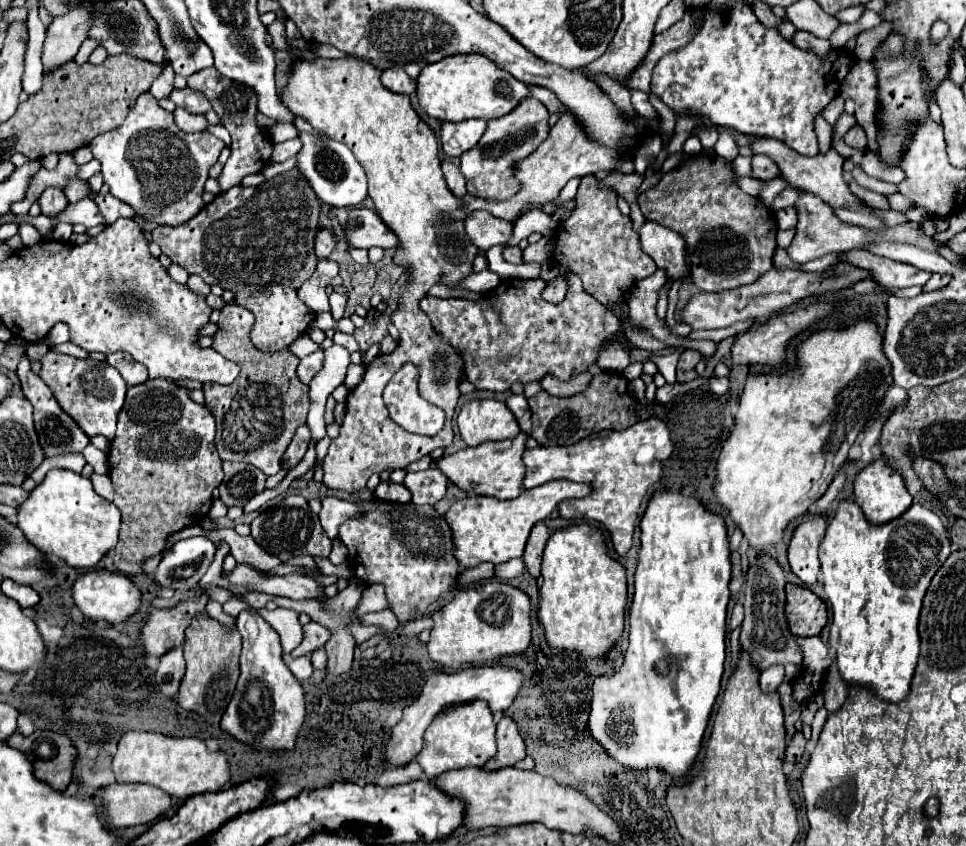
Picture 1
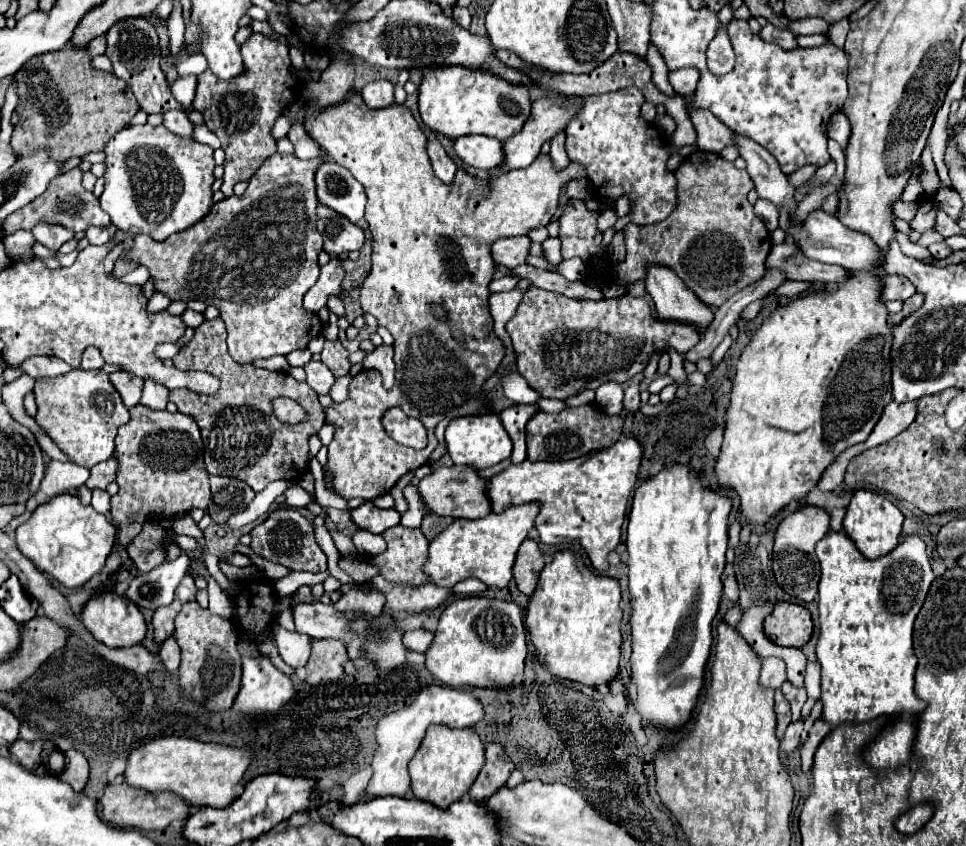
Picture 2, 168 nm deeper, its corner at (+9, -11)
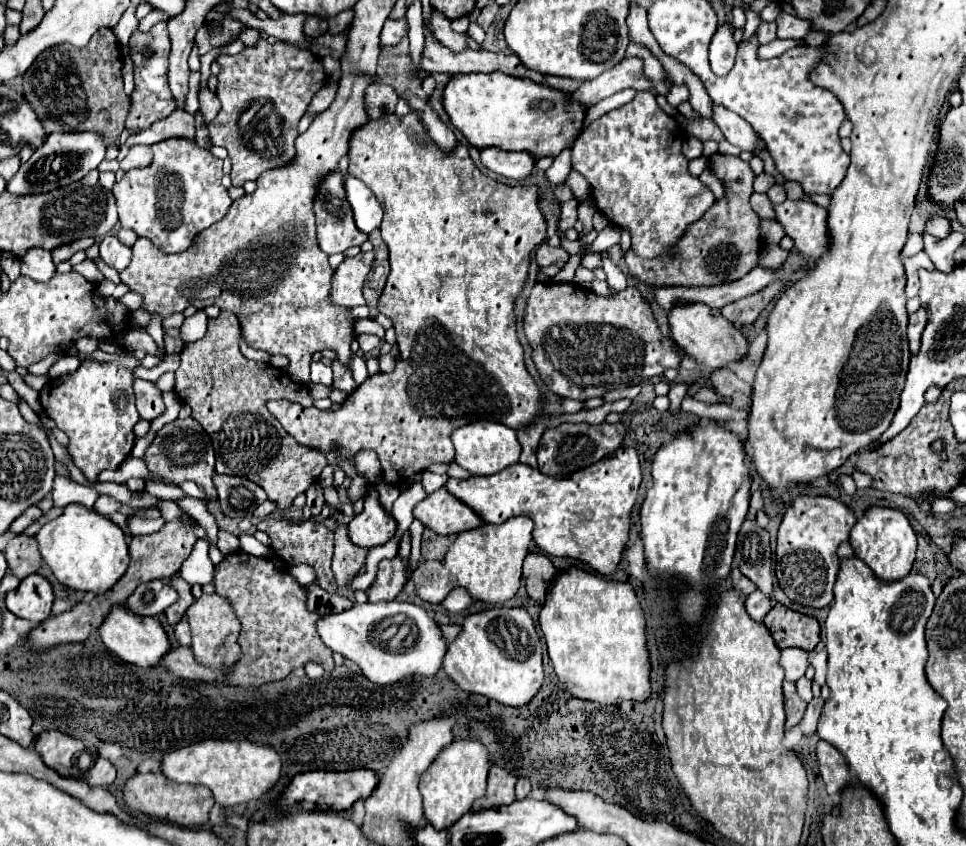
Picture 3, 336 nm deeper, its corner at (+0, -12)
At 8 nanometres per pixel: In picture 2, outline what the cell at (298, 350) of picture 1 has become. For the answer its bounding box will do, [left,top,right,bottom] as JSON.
[252,357,290,371]

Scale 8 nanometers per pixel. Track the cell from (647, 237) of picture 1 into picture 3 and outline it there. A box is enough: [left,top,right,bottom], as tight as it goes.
[667,302,749,370]

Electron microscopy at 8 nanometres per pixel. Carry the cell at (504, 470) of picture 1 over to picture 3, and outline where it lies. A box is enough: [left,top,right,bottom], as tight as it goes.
[413,486,483,534]

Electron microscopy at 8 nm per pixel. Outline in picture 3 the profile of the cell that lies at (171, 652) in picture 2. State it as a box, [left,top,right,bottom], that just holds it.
[175,618,191,648]

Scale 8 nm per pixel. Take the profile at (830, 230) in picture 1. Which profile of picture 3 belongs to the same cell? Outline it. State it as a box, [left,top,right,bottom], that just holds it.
[713,106,757,154]

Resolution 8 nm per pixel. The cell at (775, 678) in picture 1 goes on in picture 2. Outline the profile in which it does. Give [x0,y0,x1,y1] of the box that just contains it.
[760,657,788,689]

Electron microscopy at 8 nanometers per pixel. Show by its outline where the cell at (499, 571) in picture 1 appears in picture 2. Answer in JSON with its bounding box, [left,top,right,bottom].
[452,579,488,597]

